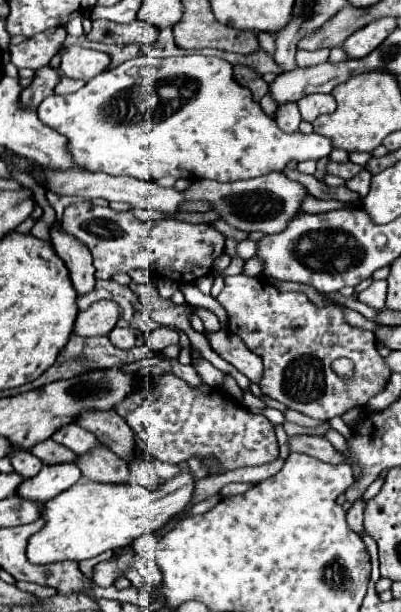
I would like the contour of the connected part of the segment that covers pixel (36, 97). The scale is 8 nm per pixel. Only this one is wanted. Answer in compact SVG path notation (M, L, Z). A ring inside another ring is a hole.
M50 66L38 70L34 80L32 80L32 84L22 90L20 104L24 108L28 108L28 110L38 110L40 102L54 94L54 88L56 88L58 80L60 80L60 72L58 70L52 70Z

